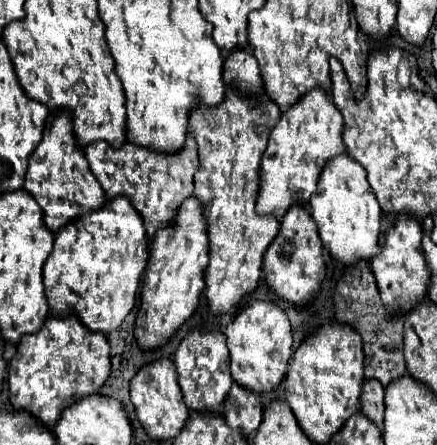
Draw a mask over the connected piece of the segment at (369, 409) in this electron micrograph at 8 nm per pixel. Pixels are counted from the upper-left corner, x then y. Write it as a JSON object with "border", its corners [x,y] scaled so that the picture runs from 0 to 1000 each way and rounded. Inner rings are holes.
{"border":[[[833,852],[824,906],[828,906],[833,933],[847,937],[874,964],[874,937],[879,937],[879,870],[860,852]]]}

